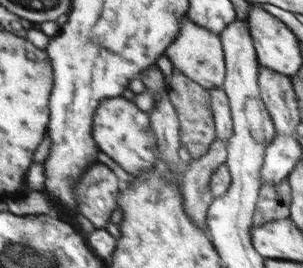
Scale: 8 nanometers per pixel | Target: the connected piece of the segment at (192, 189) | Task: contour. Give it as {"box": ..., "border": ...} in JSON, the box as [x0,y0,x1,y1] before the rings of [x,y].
{"box":[179,138,226,236],"border":[[[216,138],[206,154],[189,163],[179,183],[186,215],[208,236],[210,232],[206,224],[206,213],[214,199],[209,187],[210,177],[221,164],[226,162],[226,159],[226,140]]]}

